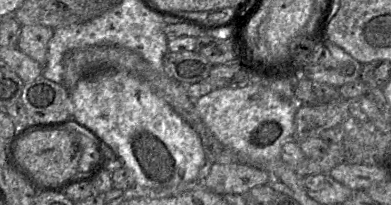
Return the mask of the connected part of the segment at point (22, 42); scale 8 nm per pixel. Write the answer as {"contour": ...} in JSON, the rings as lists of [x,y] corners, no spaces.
{"contour":[[[23,25],[19,33],[17,48],[37,61],[43,69],[47,62],[47,51],[54,29],[43,25]]]}

